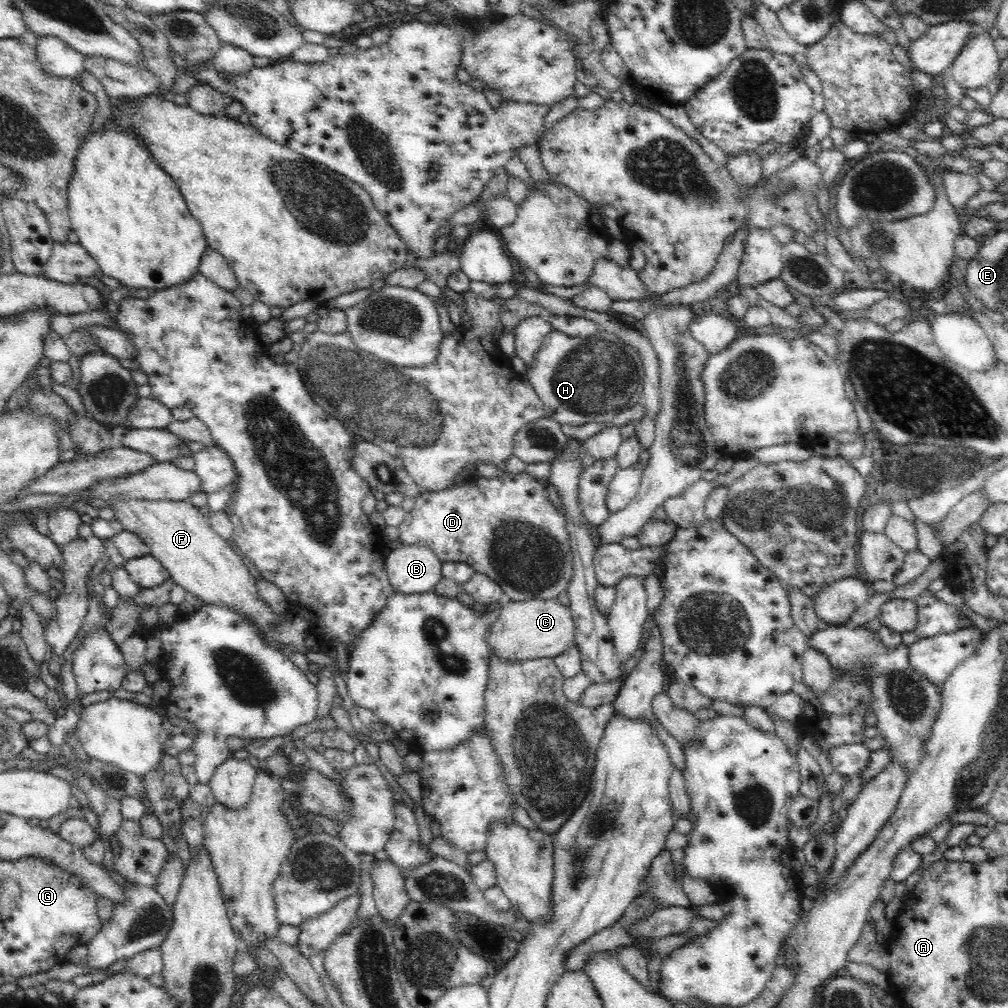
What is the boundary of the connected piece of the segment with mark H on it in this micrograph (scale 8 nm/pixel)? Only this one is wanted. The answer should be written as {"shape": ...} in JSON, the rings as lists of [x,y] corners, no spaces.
{"shape":[[[606,329],[598,330],[596,334],[590,334],[586,338],[552,331],[546,335],[535,356],[535,363],[525,372],[525,380],[538,393],[546,417],[558,421],[562,426],[567,423],[576,426],[589,422],[611,422],[623,409],[632,408],[635,403],[642,402],[644,375],[644,364],[638,350]]]}

